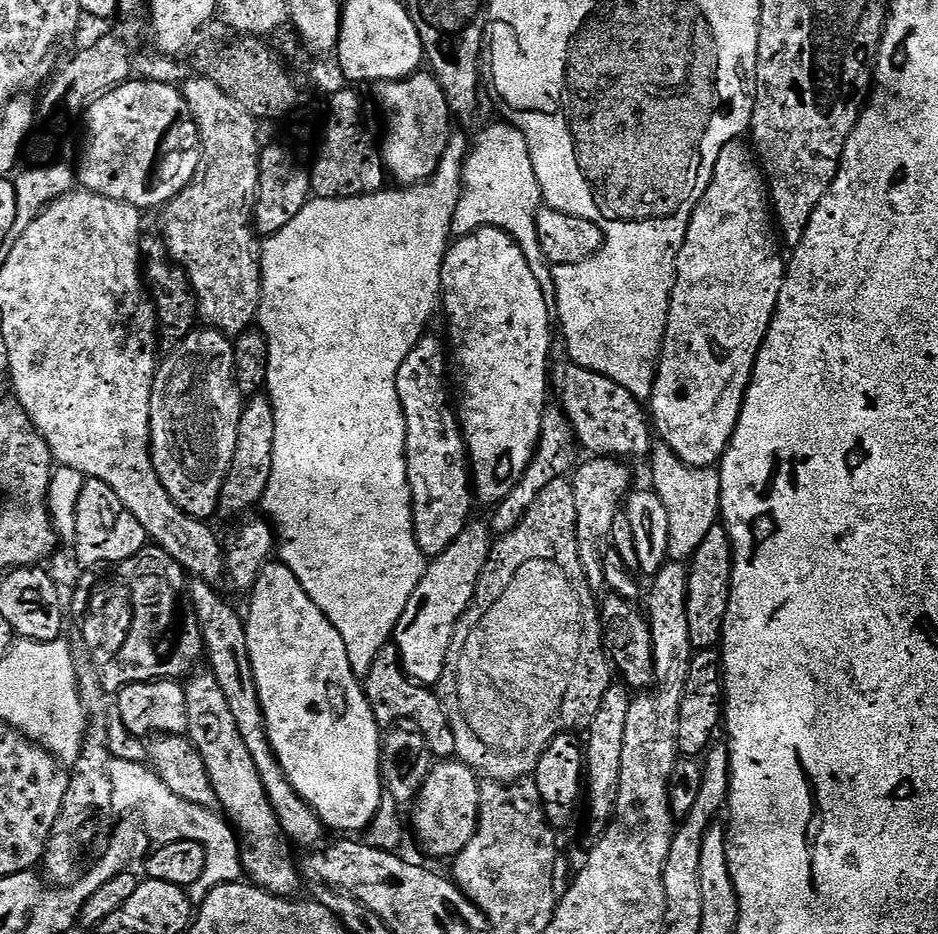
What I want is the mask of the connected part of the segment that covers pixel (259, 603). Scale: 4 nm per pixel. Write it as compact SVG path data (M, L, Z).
M283 562L265 564L250 596L252 605L246 611L248 649L274 754L296 793L315 810L325 829L340 832L336 834L363 833L376 819L380 796L386 791L380 775L382 729L350 666L346 642Z

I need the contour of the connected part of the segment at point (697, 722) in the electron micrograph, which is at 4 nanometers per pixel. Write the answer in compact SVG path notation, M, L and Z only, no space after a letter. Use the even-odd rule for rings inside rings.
M702 648L692 653L690 674L686 678L686 690L682 694L682 706L678 716L676 747L684 758L700 758L713 743L712 735L721 731L724 718L724 661L716 648Z

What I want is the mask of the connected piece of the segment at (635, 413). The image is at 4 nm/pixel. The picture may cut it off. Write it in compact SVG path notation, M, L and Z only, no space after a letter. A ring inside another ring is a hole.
M567 365L560 386L560 406L581 444L595 457L638 458L646 455L654 441L647 413L625 387L596 371Z

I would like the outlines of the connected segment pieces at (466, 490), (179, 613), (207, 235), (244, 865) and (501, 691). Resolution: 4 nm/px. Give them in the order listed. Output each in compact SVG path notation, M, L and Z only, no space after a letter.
M426 334L421 340L416 343L416 348L410 350L410 354L406 358L406 362L402 362L402 370L398 370L398 398L402 402L402 410L406 418L406 450L405 454L408 456L408 485L412 491L412 521L414 522L414 534L416 541L425 557L435 558L441 556L442 553L450 546L450 542L454 542L454 538L458 538L458 534L462 534L462 530L473 519L472 516L472 500L474 504L474 485L470 475L470 461L468 459L468 446L464 442L464 434L462 425L458 419L457 409L448 401L448 388L444 385L444 371L447 373L450 368L450 360L446 355L446 344L443 339L439 340L438 337L432 336L433 334Z
M155 546L144 547L130 561L132 576L136 581L130 584L132 594L132 609L134 618L127 625L120 640L120 649L116 655L116 664L108 668L108 674L103 678L105 685L123 686L125 684L149 684L152 680L174 680L188 678L193 675L196 663L205 659L204 639L200 636L200 623L192 608L191 598L186 591L186 573L184 567L170 554Z
M191 78L185 84L182 84L184 100L190 106L190 114L196 117L196 125L200 131L202 147L199 151L200 161L198 162L198 170L194 174L194 178L186 186L186 190L182 190L182 194L178 194L175 198L165 204L160 216L159 235L164 237L164 244L168 248L168 253L172 256L174 263L179 264L183 268L184 273L190 278L192 289L196 292L196 303L198 305L198 316L207 327L216 329L217 332L223 332L229 337L235 338L240 333L247 331L253 327L254 321L257 319L260 311L260 250L261 241L258 239L257 233L254 231L254 205L256 202L256 191L258 190L258 182L260 181L260 154L262 151L262 143L256 137L256 127L258 121L242 106L238 104L230 96L226 94L226 90L222 90L214 82L203 78Z
M211 674L193 675L191 679L184 684L184 693L186 694L186 714L188 715L187 737L192 741L192 745L198 750L198 754L202 758L202 762L206 762L206 774L210 774L210 782L214 786L214 794L216 795L216 803L222 809L223 815L229 824L233 825L238 833L240 842L240 866L243 875L257 888L263 888L264 891L272 896L280 896L284 900L292 900L300 892L300 874L296 870L295 864L292 862L292 856L288 853L289 845L286 843L285 837L280 830L278 822L278 814L274 814L274 806L270 806L270 798L266 798L266 786L262 786L262 778L258 778L258 766L254 766L254 758L250 758L250 750L246 750L246 742L242 742L242 734L238 734L238 722L234 722L234 714L230 711L230 706L226 703L226 694L222 694L222 686L218 686L218 682Z
M563 477L550 482L540 492L535 504L526 511L517 527L510 533L501 535L493 543L493 550L476 583L475 598L464 611L464 617L456 623L456 633L450 642L450 650L446 654L446 666L442 670L442 678L434 688L436 695L440 697L440 704L444 707L446 718L454 730L456 756L460 763L471 768L477 777L488 782L514 784L529 779L535 773L543 752L550 746L555 736L560 733L575 733L579 730L578 728L587 729L592 719L598 714L598 706L602 706L602 698L614 683L614 668L602 643L598 598L588 584L582 562L580 562L574 494L573 483L569 479Z

